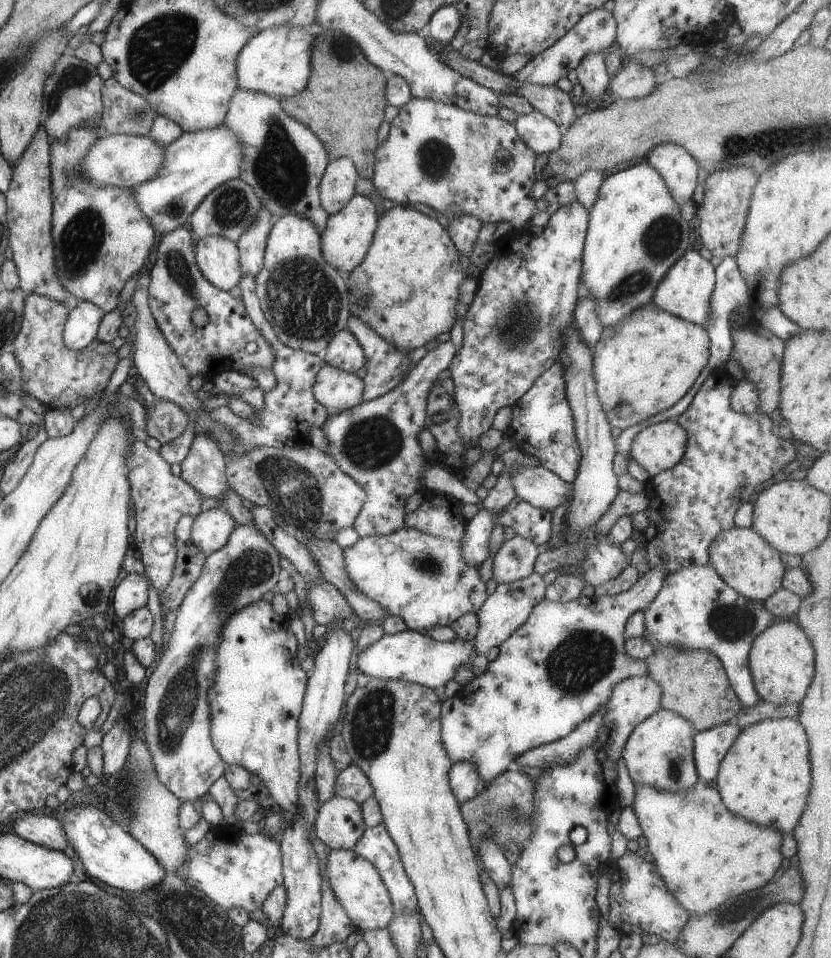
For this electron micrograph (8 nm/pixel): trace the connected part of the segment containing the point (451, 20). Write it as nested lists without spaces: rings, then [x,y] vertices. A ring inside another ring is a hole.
[[[455,4],[446,5],[435,10],[428,24],[417,33],[422,38],[433,38],[437,42],[450,43],[458,32],[462,19]]]

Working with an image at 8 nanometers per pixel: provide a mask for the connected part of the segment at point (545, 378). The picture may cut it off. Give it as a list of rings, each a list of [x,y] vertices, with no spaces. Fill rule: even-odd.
[[[558,360],[546,372],[542,372],[534,380],[532,388],[520,400],[516,401],[515,405],[511,406],[511,408],[512,422],[510,422],[510,427],[504,434],[510,437],[515,443],[515,446],[522,450],[524,454],[536,457],[540,461],[540,466],[550,470],[550,472],[562,478],[564,482],[572,484],[580,468],[581,448],[576,438],[574,415],[566,394],[564,364]]]

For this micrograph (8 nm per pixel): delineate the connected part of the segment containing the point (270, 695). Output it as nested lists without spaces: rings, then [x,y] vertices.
[[[264,599],[248,604],[240,612],[232,614],[230,620],[224,624],[220,632],[220,642],[216,650],[216,678],[210,690],[208,690],[208,704],[210,704],[210,730],[211,739],[216,752],[222,757],[222,760],[228,765],[238,765],[245,768],[250,774],[256,774],[268,788],[272,798],[277,805],[284,811],[288,810],[292,815],[298,810],[298,784],[301,778],[300,757],[299,757],[299,718],[303,709],[303,700],[306,694],[307,682],[309,679],[308,669],[303,667],[297,659],[298,640],[290,628],[290,622],[287,615],[280,616],[272,608],[272,604]]]

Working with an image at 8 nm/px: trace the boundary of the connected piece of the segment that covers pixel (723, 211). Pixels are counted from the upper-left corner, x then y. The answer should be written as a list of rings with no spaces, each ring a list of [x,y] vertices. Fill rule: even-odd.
[[[736,166],[732,170],[718,170],[708,175],[704,182],[704,200],[697,206],[697,225],[700,240],[714,256],[726,258],[736,256],[740,238],[746,226],[746,214],[750,210],[750,201],[754,186],[758,184],[760,174],[748,166]]]

